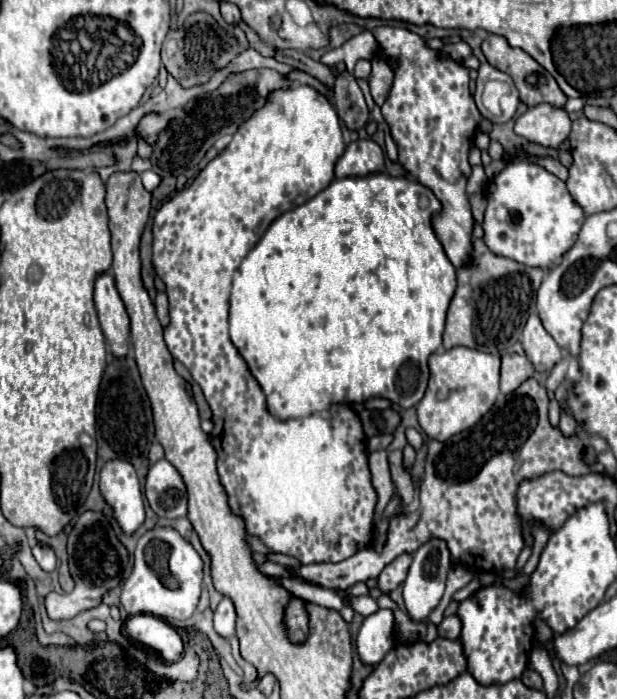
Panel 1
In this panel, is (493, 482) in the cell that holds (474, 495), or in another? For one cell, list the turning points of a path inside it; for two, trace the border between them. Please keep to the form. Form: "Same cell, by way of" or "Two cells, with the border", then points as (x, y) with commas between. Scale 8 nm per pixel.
Same cell, by way of (478, 481)

